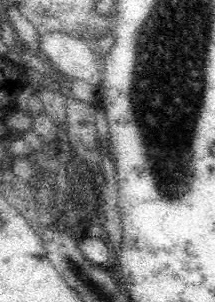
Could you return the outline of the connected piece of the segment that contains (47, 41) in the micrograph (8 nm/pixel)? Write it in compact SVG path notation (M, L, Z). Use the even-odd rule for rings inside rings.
M51 32L39 37L39 48L53 62L57 73L66 73L68 77L92 85L100 82L100 61L89 49L88 41L63 32Z

